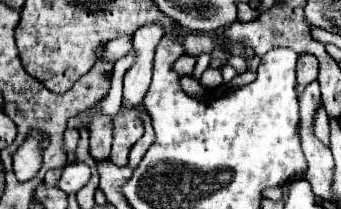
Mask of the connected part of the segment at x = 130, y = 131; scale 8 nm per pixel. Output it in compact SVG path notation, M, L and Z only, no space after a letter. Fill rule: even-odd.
M122 104L120 112L112 118L114 142L112 142L110 160L116 166L126 166L128 164L130 148L144 134L144 124L140 120L140 114L142 114L142 104L138 104L138 106L124 106Z

